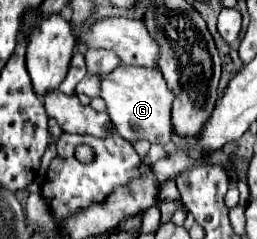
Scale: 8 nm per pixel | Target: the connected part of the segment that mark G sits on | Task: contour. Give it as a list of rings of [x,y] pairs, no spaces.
[[[118,66],[112,74],[102,78],[100,96],[106,102],[106,112],[116,126],[116,132],[128,140],[148,140],[150,144],[166,146],[172,140],[172,102],[174,96],[160,76],[160,70],[136,68],[136,66]]]

